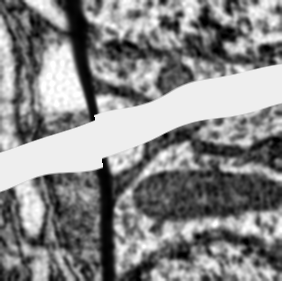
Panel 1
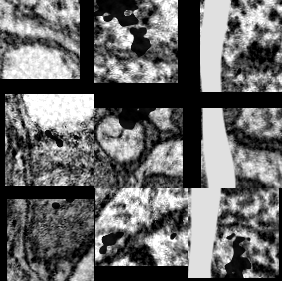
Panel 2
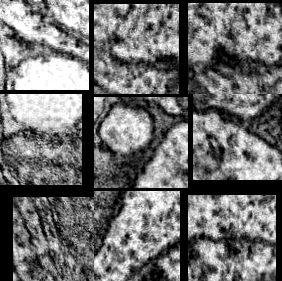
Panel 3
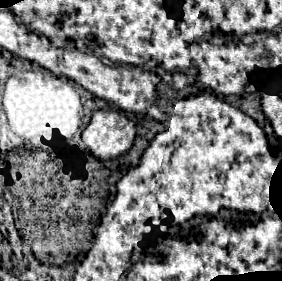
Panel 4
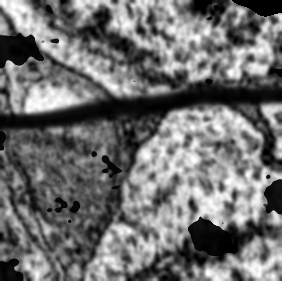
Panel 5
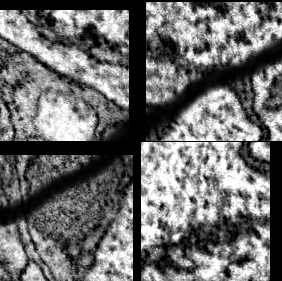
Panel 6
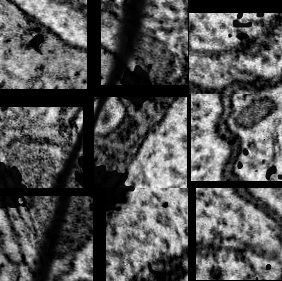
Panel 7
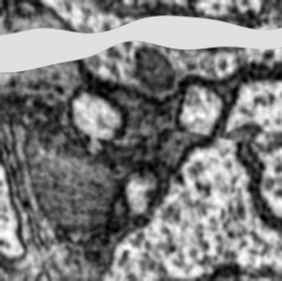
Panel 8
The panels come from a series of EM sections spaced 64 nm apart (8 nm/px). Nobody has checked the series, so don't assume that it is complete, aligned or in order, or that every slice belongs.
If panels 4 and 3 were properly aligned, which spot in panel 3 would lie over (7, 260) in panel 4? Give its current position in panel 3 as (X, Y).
(47, 251)

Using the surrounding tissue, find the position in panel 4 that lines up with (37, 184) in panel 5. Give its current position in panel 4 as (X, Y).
(25, 220)

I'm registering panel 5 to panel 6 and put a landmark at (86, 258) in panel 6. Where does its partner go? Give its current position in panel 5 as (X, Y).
(91, 249)

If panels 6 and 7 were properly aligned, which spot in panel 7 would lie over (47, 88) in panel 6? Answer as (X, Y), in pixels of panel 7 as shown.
(42, 60)

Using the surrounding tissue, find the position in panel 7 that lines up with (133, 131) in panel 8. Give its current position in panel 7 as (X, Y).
(128, 113)

